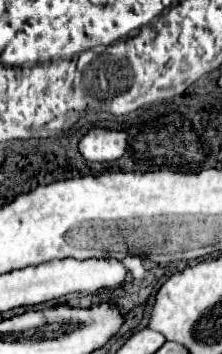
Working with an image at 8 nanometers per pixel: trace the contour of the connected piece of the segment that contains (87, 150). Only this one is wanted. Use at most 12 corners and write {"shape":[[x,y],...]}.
{"shape":[[91,128],[79,140],[89,162],[123,156],[127,132]]}

